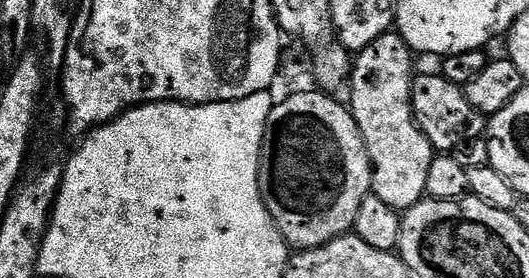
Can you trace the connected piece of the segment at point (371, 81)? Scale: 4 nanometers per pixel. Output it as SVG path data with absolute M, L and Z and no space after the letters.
M387 31L357 52L350 67L350 110L368 151L370 191L397 209L413 207L425 198L426 173L434 158L430 141L412 116L412 58L399 32Z

